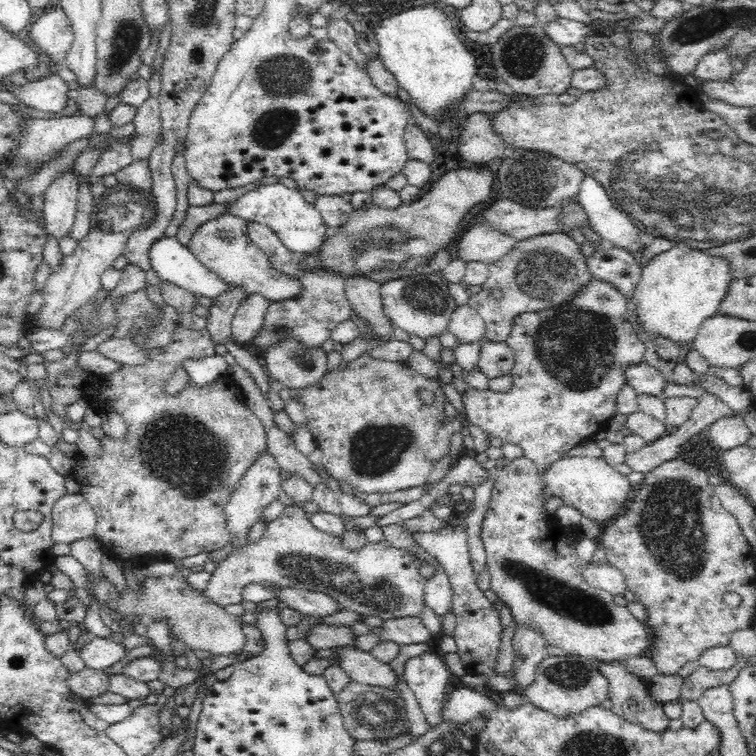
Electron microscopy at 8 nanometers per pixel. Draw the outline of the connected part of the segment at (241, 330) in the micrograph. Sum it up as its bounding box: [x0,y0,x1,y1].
[231,293,270,342]

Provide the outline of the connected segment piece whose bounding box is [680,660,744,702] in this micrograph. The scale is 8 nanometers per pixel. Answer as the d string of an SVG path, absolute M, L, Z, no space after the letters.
M744 660L726 670L719 671L710 670L702 665L698 666L688 677L684 678L680 699L697 702L709 688L721 684L729 685L738 674L739 668L743 666Z

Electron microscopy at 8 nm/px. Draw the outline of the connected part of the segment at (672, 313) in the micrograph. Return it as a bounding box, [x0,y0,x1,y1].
[633,245,732,346]

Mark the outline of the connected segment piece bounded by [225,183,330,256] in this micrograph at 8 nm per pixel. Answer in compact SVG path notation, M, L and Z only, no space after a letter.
M266 183L250 189L230 203L225 211L226 214L239 216L246 222L256 221L264 224L266 228L272 229L282 244L297 256L316 253L330 232L318 210L300 195L300 190L288 188L281 183Z

